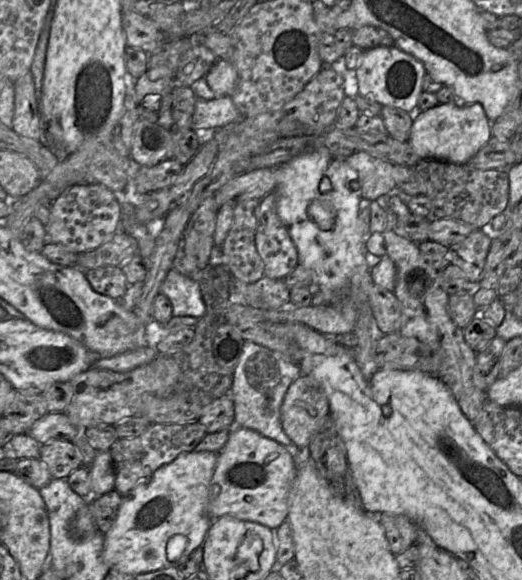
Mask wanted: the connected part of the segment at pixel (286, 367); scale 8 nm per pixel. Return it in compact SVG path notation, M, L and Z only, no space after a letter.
M246 340L237 366L230 393L235 405L235 425L257 431L289 449L295 445L284 432L281 424L281 406L284 396L297 378L302 376L299 365L281 352L271 350Z

